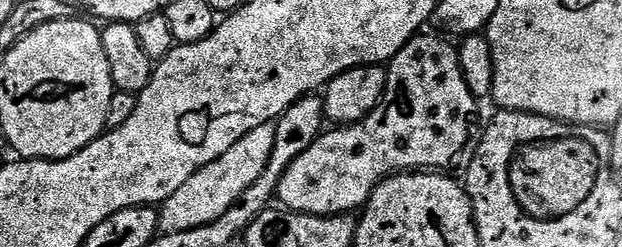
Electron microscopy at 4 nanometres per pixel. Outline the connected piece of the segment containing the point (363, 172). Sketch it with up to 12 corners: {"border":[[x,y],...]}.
{"border":[[418,33],[381,104],[326,130],[277,186],[286,211],[364,208],[390,175],[464,173],[479,101],[458,48]]}

